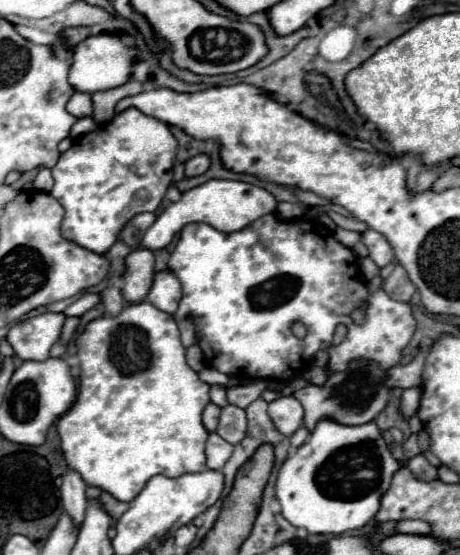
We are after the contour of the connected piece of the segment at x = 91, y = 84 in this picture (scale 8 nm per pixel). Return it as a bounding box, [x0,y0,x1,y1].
[69,35,137,93]

